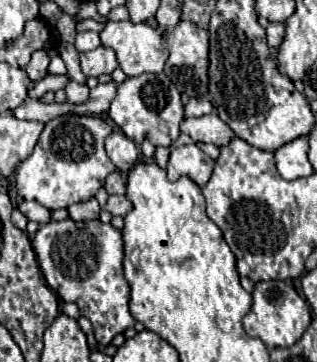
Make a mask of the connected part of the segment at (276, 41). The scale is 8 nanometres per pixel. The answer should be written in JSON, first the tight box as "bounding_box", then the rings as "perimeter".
{"bounding_box":[265,23,285,51],"perimeter":[[[269,23],[269,27],[265,29],[265,33],[267,33],[267,43],[269,43],[269,47],[275,51],[275,49],[281,45],[281,41],[283,41],[285,25],[283,25],[283,23]]]}

